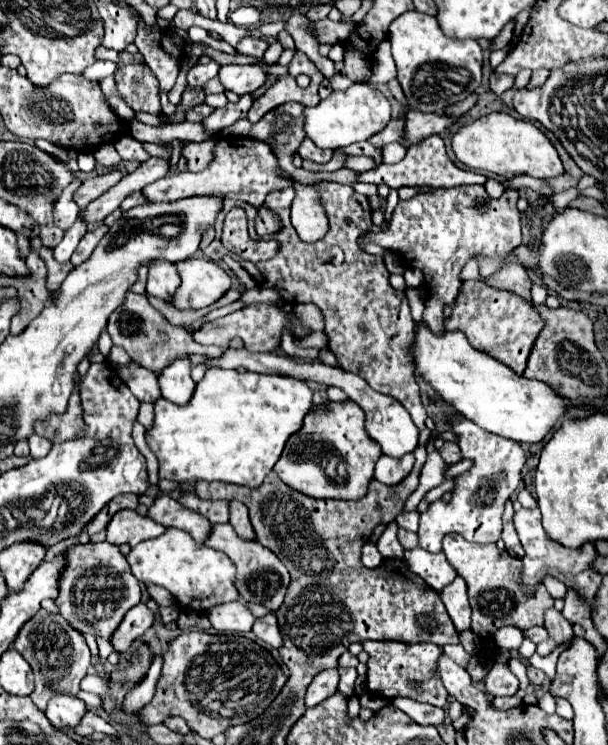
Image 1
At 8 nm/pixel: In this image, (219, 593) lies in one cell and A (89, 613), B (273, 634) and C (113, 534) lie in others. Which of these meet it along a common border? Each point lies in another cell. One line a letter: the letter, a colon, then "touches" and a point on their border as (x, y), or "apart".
A: touches (132, 571)
B: apart
C: touches (150, 538)

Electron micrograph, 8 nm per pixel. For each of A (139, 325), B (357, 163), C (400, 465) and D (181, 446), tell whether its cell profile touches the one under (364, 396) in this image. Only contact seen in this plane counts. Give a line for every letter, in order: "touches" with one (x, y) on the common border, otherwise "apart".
A: touches (208, 355)
B: apart
C: touches (396, 457)
D: touches (275, 373)

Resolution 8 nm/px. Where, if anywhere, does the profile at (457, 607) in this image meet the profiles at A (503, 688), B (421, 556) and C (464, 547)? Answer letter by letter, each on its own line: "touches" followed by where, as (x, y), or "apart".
A: apart
B: touches (448, 584)
C: touches (467, 599)

